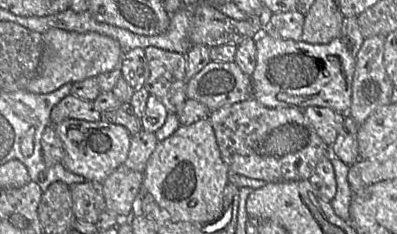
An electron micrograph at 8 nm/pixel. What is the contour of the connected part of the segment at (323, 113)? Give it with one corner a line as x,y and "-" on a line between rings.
318,106
306,107
302,111
324,143
332,145
337,139
346,115

